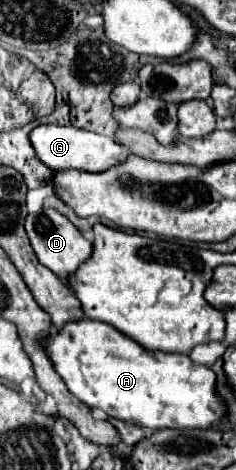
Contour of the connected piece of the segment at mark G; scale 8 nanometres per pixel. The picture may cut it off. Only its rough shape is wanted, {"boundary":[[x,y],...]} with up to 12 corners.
{"boundary":[[39,125],[29,141],[51,171],[101,173],[125,159],[109,137]]}

